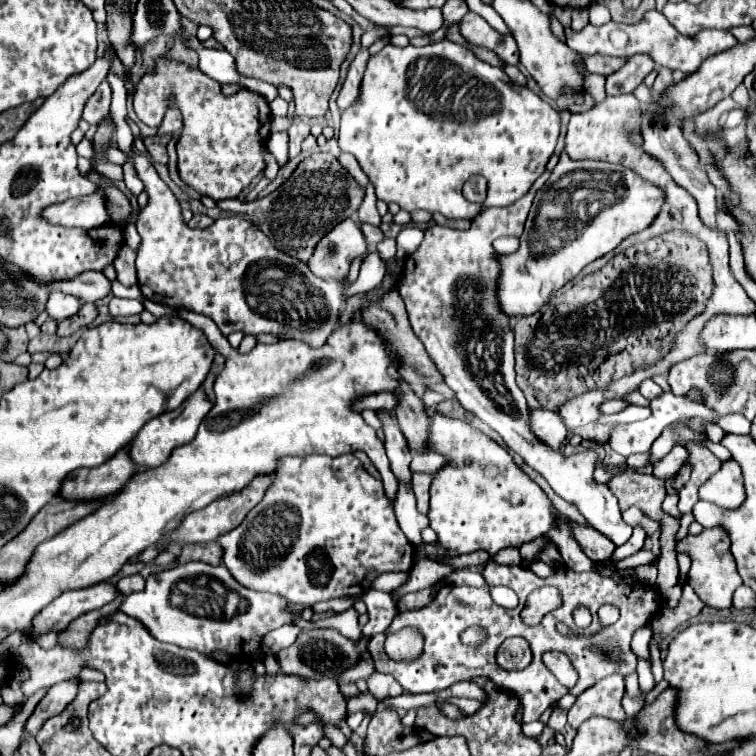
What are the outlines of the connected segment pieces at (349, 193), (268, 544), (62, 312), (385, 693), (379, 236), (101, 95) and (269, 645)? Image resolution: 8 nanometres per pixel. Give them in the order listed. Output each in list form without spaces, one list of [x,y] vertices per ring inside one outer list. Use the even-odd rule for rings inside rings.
[[[312,157],[300,161],[290,179],[282,183],[274,193],[254,199],[254,201],[224,201],[226,209],[240,209],[250,213],[254,225],[262,229],[264,235],[282,249],[284,253],[308,261],[316,243],[340,221],[352,217],[364,199],[364,187],[340,165],[338,159],[322,157],[314,161]]]
[[[354,455],[284,457],[276,463],[272,475],[272,485],[266,489],[264,499],[232,533],[218,537],[218,543],[224,547],[222,561],[240,585],[254,591],[280,593],[298,605],[314,605],[334,597],[352,597],[356,585],[364,593],[380,573],[412,569],[416,549],[408,541],[406,553],[406,535],[398,527],[392,501],[388,501],[382,481],[374,479]],[[314,551],[326,563],[322,573],[314,573]]]
[[[52,291],[48,295],[46,301],[46,313],[48,317],[52,317],[54,321],[64,321],[72,315],[76,315],[80,309],[80,299],[78,297],[70,297],[70,293],[60,293],[60,291]]]
[[[374,672],[367,680],[368,690],[377,700],[396,697],[404,693],[401,685],[388,674]]]
[[[362,225],[360,227],[362,229],[362,233],[364,233],[364,237],[366,237],[366,241],[368,241],[368,245],[370,245],[370,249],[374,249],[382,239],[384,239],[384,233],[380,231],[380,227],[374,227],[374,225]]]
[[[102,81],[98,85],[98,91],[88,99],[82,119],[88,121],[90,125],[100,125],[100,121],[104,121],[110,115],[110,97],[112,97],[112,89],[106,81]]]
[[[285,624],[282,627],[270,631],[262,640],[261,650],[265,655],[276,654],[280,650],[294,643],[302,629],[293,624]]]

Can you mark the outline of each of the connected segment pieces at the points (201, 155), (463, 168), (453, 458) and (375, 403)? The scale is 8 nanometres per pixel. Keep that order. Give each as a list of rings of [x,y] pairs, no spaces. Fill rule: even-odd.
[[[160,59],[156,63],[156,69],[152,73],[146,73],[136,85],[134,111],[142,123],[158,127],[162,121],[162,115],[166,113],[166,109],[170,105],[182,109],[182,115],[184,115],[184,131],[182,131],[178,145],[176,145],[178,169],[180,169],[182,181],[186,185],[190,185],[192,189],[196,189],[200,195],[208,195],[216,201],[238,197],[238,193],[246,185],[250,185],[250,181],[254,177],[258,177],[264,169],[264,159],[262,159],[260,151],[262,151],[262,147],[268,139],[268,133],[270,133],[270,117],[268,117],[270,109],[268,109],[268,103],[264,101],[264,97],[254,91],[240,91],[232,97],[224,97],[220,93],[220,83],[206,77],[200,69],[190,69],[190,67],[180,65],[176,61]]]
[[[442,39],[442,41],[436,41],[436,43],[424,45],[424,47],[412,47],[412,45],[408,45],[408,47],[394,47],[394,45],[388,43],[378,55],[370,57],[366,73],[364,73],[364,79],[362,79],[360,99],[356,101],[356,105],[352,105],[352,107],[348,107],[348,109],[342,111],[338,145],[340,145],[342,151],[348,151],[348,153],[352,153],[358,159],[360,167],[364,169],[364,173],[374,183],[378,199],[384,199],[386,203],[394,201],[394,203],[398,203],[406,211],[428,209],[432,213],[442,213],[448,219],[474,219],[478,213],[482,213],[488,207],[506,207],[506,205],[512,205],[514,201],[518,201],[520,197],[524,197],[528,193],[528,189],[532,187],[532,183],[544,173],[548,159],[554,153],[558,133],[560,133],[560,113],[554,107],[550,107],[546,101],[542,101],[528,87],[512,83],[510,77],[504,73],[504,69],[492,67],[492,65],[480,61],[470,49],[466,49],[462,45],[456,45],[452,41]],[[472,175],[484,175],[486,181],[488,181],[488,197],[484,199],[484,203],[470,203],[462,195],[462,185]]]
[[[430,411],[430,425],[432,425],[432,433],[428,439],[428,449],[448,457],[448,463],[442,469],[438,469],[430,485],[428,519],[430,519],[430,527],[438,535],[438,545],[420,545],[418,547],[420,555],[456,557],[478,549],[494,555],[504,547],[520,547],[522,543],[542,537],[548,529],[552,529],[552,525],[558,525],[560,519],[548,495],[522,471],[522,467],[514,463],[512,455],[504,447],[500,447],[482,431],[468,425],[468,421],[448,419],[440,411]]]
[[[380,391],[372,395],[364,395],[358,398],[352,405],[352,409],[362,412],[365,409],[394,409],[396,407],[396,395],[390,391]]]

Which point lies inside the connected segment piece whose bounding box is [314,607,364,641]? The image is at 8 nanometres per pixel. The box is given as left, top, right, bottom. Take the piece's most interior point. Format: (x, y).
(347, 623)

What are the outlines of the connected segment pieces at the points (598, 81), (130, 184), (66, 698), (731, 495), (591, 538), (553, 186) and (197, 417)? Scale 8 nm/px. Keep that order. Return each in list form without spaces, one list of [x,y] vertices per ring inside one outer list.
[[[586,73],[586,75],[584,75],[584,91],[592,95],[594,103],[600,103],[602,99],[606,99],[604,77],[602,77],[602,75],[592,75],[592,73]]]
[[[124,153],[124,155],[126,155],[126,163],[122,165],[122,169],[124,169],[124,183],[126,183],[126,187],[128,187],[134,195],[138,195],[138,193],[144,189],[144,185],[142,185],[142,181],[138,179],[136,171],[132,169],[132,155],[130,155],[130,153]]]
[[[62,681],[60,685],[52,685],[52,689],[48,689],[46,697],[36,705],[34,713],[28,717],[28,721],[24,725],[24,733],[36,737],[36,733],[40,731],[44,721],[58,715],[76,697],[76,693],[78,693],[78,683]]]
[[[724,461],[718,473],[714,473],[702,487],[700,499],[710,501],[718,507],[734,509],[744,501],[744,487],[742,487],[742,469],[738,463]]]
[[[568,521],[568,525],[572,525],[572,535],[576,535],[576,541],[580,541],[584,553],[588,553],[588,557],[592,557],[594,561],[608,559],[614,551],[616,545],[590,525],[580,525],[576,521]]]
[[[562,151],[560,161],[554,167],[550,179],[534,197],[524,233],[520,237],[520,249],[512,255],[500,257],[502,273],[498,281],[498,299],[502,311],[508,311],[508,315],[512,317],[532,315],[540,311],[542,305],[550,301],[552,291],[558,291],[562,285],[566,285],[566,281],[574,279],[586,263],[612,251],[624,237],[646,229],[658,215],[660,207],[662,191],[638,177],[634,171],[604,161],[572,161],[568,153]]]
[[[198,389],[178,409],[162,413],[160,417],[148,421],[148,425],[144,425],[144,429],[140,429],[140,433],[132,439],[132,445],[130,445],[130,457],[132,457],[132,461],[138,467],[144,467],[144,465],[146,467],[158,467],[158,465],[162,465],[170,457],[172,449],[176,449],[180,445],[186,445],[186,443],[190,443],[194,439],[200,421],[206,417],[206,413],[210,409],[212,409],[212,401],[206,397],[206,393],[202,389]]]

